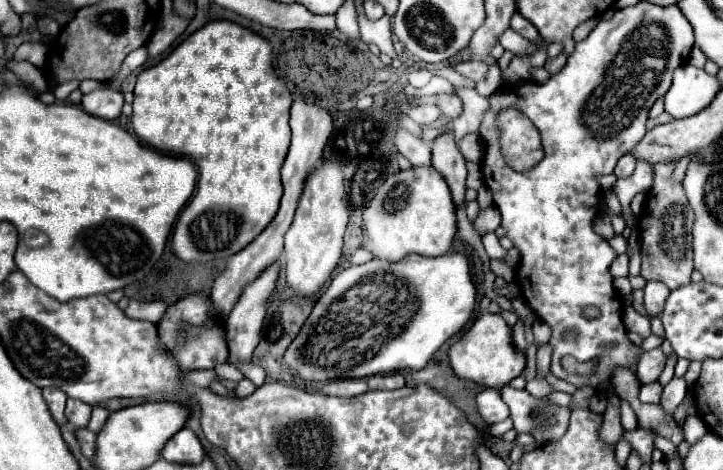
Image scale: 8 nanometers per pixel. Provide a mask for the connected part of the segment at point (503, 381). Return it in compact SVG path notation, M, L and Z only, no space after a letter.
M481 313L481 317L475 319L471 329L449 349L449 359L453 371L459 377L497 389L507 385L511 379L519 377L525 369L525 353L521 353L515 347L511 327L505 323L501 315L493 315L493 313Z

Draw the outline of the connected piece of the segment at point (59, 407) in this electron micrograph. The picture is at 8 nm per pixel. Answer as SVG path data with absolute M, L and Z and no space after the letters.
M43 389L43 397L45 397L45 403L49 405L49 411L51 411L53 419L55 419L59 425L65 425L67 419L65 419L65 415L63 415L63 409L65 409L67 395L65 395L61 389Z

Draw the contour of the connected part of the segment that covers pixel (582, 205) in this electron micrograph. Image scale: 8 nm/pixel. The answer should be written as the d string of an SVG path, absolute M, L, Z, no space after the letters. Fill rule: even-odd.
M639 1L639 5L617 11L613 19L601 21L589 33L587 39L575 45L575 51L569 55L565 67L559 73L555 73L547 83L533 83L533 81L521 83L515 87L507 87L499 93L493 93L489 97L489 111L485 111L479 127L479 135L485 145L485 157L481 165L483 179L493 193L493 201L497 209L501 211L501 227L507 229L507 237L515 243L515 247L521 253L521 263L517 269L517 285L521 287L525 301L531 305L537 317L553 329L553 335L549 340L553 345L551 371L559 379L563 371L567 375L565 381L573 383L575 387L583 387L583 385L597 387L603 379L611 377L611 371L615 367L629 367L631 361L641 351L627 339L625 325L621 321L623 303L613 289L613 279L609 273L609 265L617 255L611 249L611 245L593 231L593 219L599 213L597 207L601 207L601 185L597 183L597 175L613 173L619 157L623 153L629 153L643 139L647 131L645 123L649 119L647 115L649 109L653 107L657 97L667 93L667 89L671 87L673 71L689 57L693 43L695 43L693 27L677 5L661 7L661 5ZM505 107L519 109L541 131L545 159L539 165L535 165L535 169L531 171L517 173L509 169L503 161L495 117L499 109L503 111ZM585 305L597 305L601 309L601 317L587 321L583 317ZM569 331L573 331L575 335L565 337ZM563 357L573 357L579 363L597 361L597 369L587 377L567 373L561 365Z

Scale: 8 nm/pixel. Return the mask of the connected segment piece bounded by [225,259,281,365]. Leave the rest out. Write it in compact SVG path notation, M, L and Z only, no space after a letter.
M281 259L275 261L273 265L269 265L267 269L263 269L251 283L247 283L241 297L237 299L233 311L227 315L227 319L225 319L225 337L227 337L227 343L229 343L229 363L235 365L237 359L251 361L255 345L259 343L259 333L261 333L261 327L263 327L265 311L267 311L267 301L269 301L271 293L275 291L275 285L277 285L279 269L281 269Z

